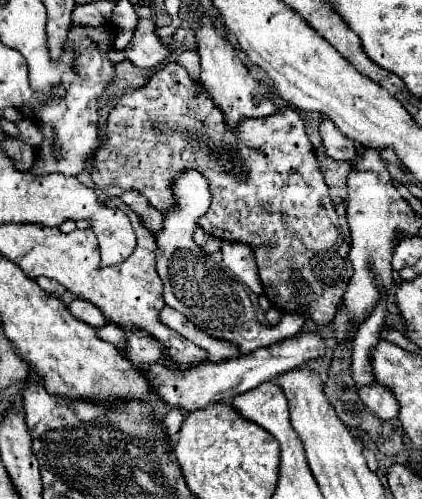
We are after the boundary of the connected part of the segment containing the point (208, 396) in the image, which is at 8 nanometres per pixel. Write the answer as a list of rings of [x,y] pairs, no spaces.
[[[295,334],[283,342],[277,342],[267,348],[259,348],[251,354],[245,354],[235,360],[211,364],[211,362],[201,362],[195,368],[187,368],[187,372],[167,372],[167,368],[151,368],[155,376],[147,376],[151,382],[151,388],[173,408],[181,408],[185,412],[203,408],[211,402],[227,402],[231,404],[231,398],[237,394],[243,394],[263,382],[269,382],[273,376],[279,376],[287,370],[295,370],[303,362],[323,356],[325,354],[325,344],[319,334]]]

